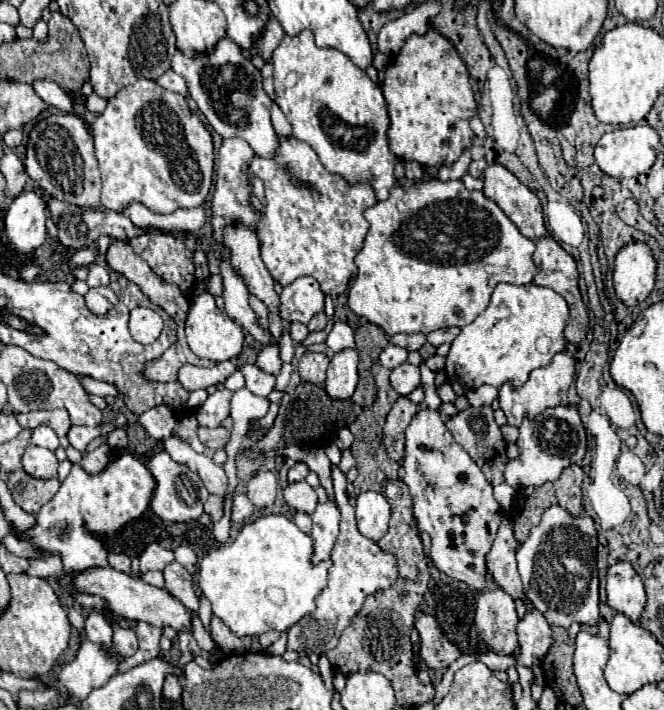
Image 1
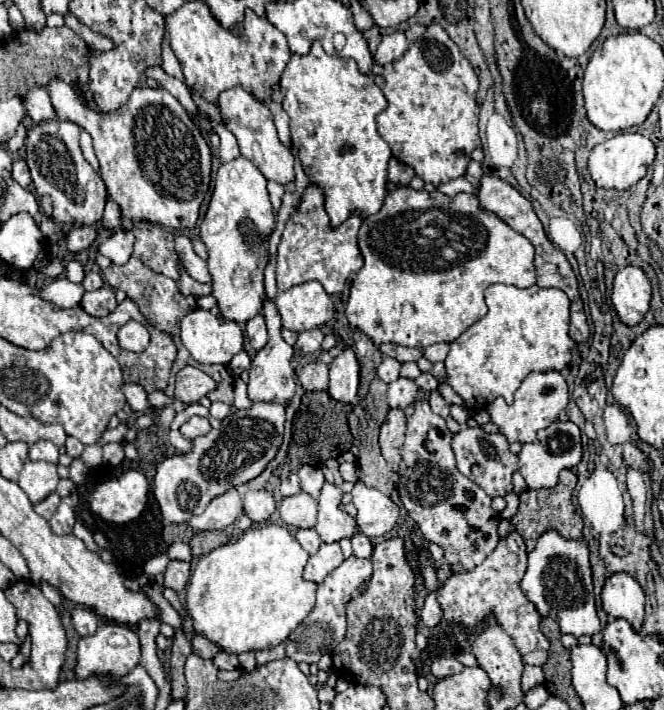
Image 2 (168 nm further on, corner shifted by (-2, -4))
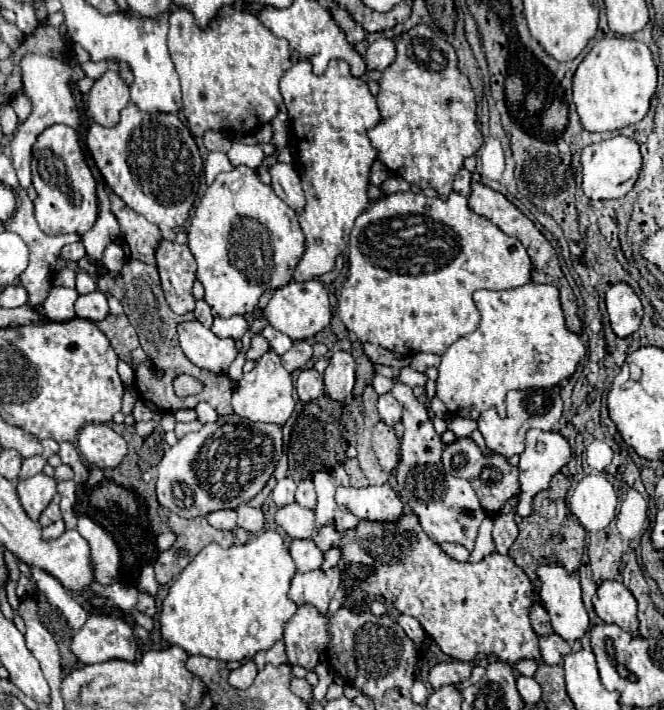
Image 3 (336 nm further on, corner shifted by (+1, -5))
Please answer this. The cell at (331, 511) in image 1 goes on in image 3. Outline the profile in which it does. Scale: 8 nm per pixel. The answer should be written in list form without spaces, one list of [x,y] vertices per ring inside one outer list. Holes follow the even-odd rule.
[[[332,568],[328,572],[312,570],[308,574],[296,574],[292,578],[292,586],[288,592],[288,598],[296,602],[296,606],[314,606],[322,614],[328,610],[328,604],[334,596],[334,592],[340,586],[340,574],[338,568]]]

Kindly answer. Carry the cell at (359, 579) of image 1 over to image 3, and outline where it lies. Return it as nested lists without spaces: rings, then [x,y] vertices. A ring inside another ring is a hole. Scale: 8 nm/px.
[[[300,606],[284,626],[284,644],[290,664],[312,670],[328,644],[328,618],[312,606]]]

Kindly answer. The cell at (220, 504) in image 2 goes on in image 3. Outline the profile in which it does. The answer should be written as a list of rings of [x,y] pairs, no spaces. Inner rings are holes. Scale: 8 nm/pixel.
[[[218,510],[206,516],[208,522],[218,530],[236,530],[236,512],[234,510]]]

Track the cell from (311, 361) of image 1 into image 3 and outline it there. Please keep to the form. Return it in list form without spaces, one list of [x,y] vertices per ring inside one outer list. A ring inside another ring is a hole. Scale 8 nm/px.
[[[304,368],[296,380],[296,392],[302,402],[310,402],[324,396],[322,374],[318,374],[314,368]]]

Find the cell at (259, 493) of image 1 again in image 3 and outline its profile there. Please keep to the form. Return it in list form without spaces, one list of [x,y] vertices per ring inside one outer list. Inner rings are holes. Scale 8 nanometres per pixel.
[[[244,504],[244,506],[238,506],[236,512],[238,512],[238,526],[248,530],[250,534],[256,534],[264,528],[264,514],[260,508],[252,508]]]

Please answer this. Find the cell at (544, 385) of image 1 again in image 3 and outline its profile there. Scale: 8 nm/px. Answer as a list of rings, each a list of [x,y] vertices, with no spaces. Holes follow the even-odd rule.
[[[548,388],[548,390],[522,390],[516,392],[512,390],[506,396],[506,418],[498,418],[496,410],[486,410],[478,418],[478,430],[482,432],[486,446],[490,452],[502,454],[506,458],[514,454],[524,452],[524,436],[530,428],[538,430],[552,430],[552,426],[560,420],[562,416],[562,398],[558,394],[558,388]]]

